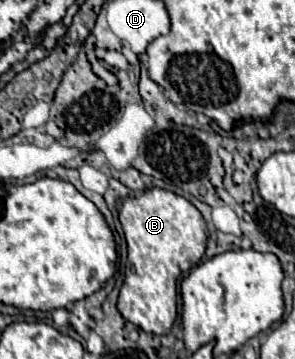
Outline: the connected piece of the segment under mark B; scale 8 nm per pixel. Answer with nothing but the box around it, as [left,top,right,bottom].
[118,188,206,336]

